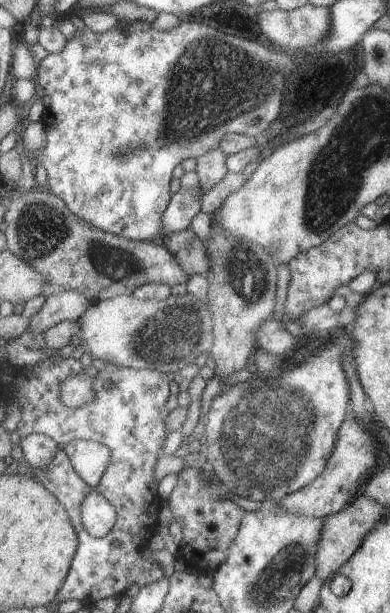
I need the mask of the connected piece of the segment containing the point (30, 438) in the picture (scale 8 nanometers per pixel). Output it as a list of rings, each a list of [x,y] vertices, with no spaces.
[[[32,433],[20,438],[24,457],[32,467],[44,468],[54,460],[60,449],[59,444],[42,433]]]

